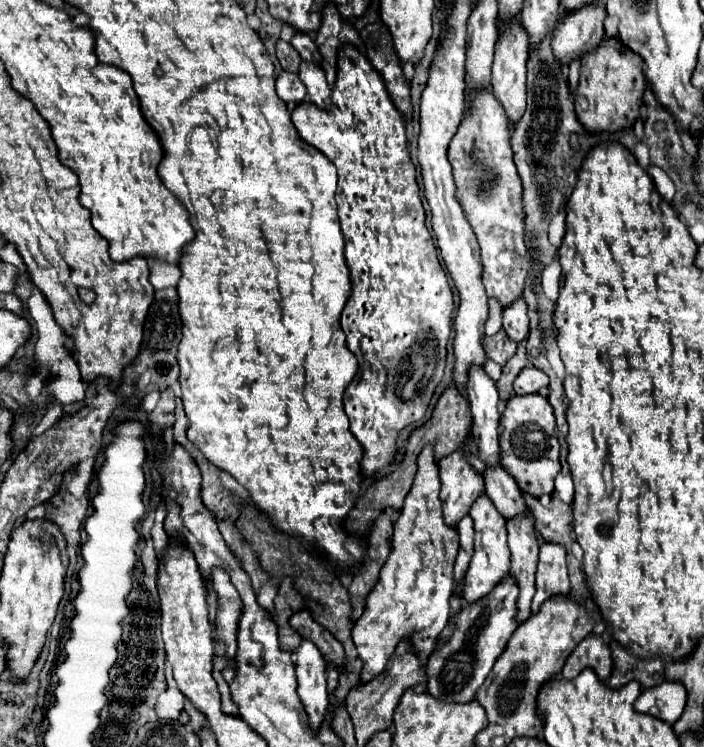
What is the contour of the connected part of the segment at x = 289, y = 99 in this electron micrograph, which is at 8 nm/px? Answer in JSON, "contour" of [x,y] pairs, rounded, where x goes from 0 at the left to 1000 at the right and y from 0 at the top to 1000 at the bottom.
{"contour":[[[399,96],[393,102],[393,110],[391,110],[391,118],[393,118],[393,126],[408,137],[408,139],[428,139],[436,129],[433,123],[433,115],[430,110],[425,107],[422,99],[413,99],[413,96]]]}

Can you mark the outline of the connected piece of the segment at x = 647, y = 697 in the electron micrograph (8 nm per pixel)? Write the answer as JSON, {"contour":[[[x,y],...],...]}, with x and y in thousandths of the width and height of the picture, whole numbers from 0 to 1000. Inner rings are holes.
{"contour":[[[942,913],[930,921],[919,921],[902,937],[902,950],[913,956],[925,956],[947,969],[959,969],[970,956],[970,942],[976,937],[976,924],[964,913]]]}

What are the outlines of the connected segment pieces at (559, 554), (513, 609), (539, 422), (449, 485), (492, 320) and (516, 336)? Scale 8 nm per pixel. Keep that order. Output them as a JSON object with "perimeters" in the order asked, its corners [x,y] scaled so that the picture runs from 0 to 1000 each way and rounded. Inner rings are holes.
{"perimeters":[[[[774,726],[766,742],[763,758],[763,793],[757,798],[754,817],[757,822],[768,814],[768,809],[786,795],[808,793],[808,768],[805,768],[805,736],[800,728]]],[[[720,768],[692,798],[666,806],[663,814],[655,814],[646,851],[641,851],[641,857],[635,857],[635,862],[624,867],[607,889],[607,924],[618,934],[635,940],[666,940],[675,934],[675,926],[689,913],[703,884],[712,878],[726,849],[737,838],[734,801],[734,776],[726,768]]],[[[746,490],[729,511],[729,525],[734,530],[729,530],[720,538],[720,546],[709,565],[712,621],[720,624],[720,629],[726,632],[726,637],[732,640],[732,645],[743,659],[751,659],[754,664],[763,664],[763,667],[786,659],[786,643],[797,629],[786,546],[777,533],[760,527],[774,517],[780,517],[780,503],[760,490]]],[[[649,600],[643,608],[626,613],[624,629],[632,699],[646,704],[661,688],[666,688],[666,680],[678,664],[689,659],[689,643],[663,618],[658,600]]],[[[693,400],[695,423],[689,432],[689,451],[697,451],[705,447],[713,438],[713,412],[710,406],[702,400]]],[[[743,396],[732,399],[732,404],[714,412],[714,439],[732,458],[740,458],[751,447],[749,404],[743,402]]]]}

